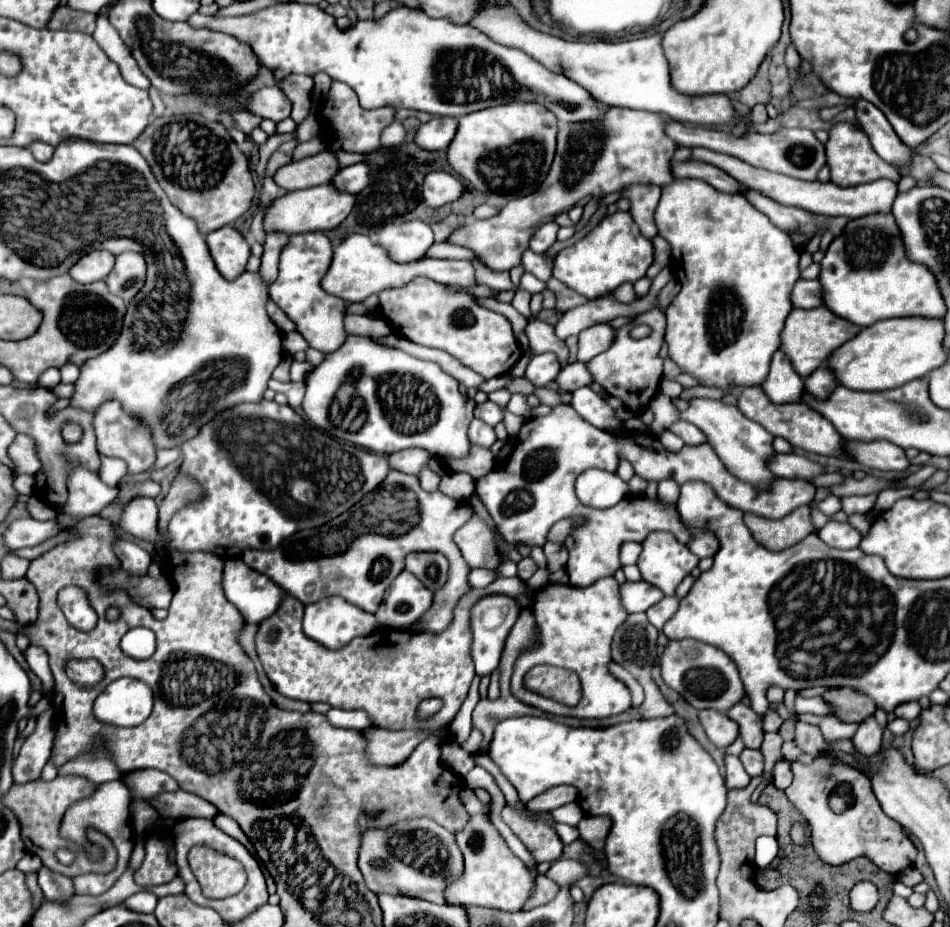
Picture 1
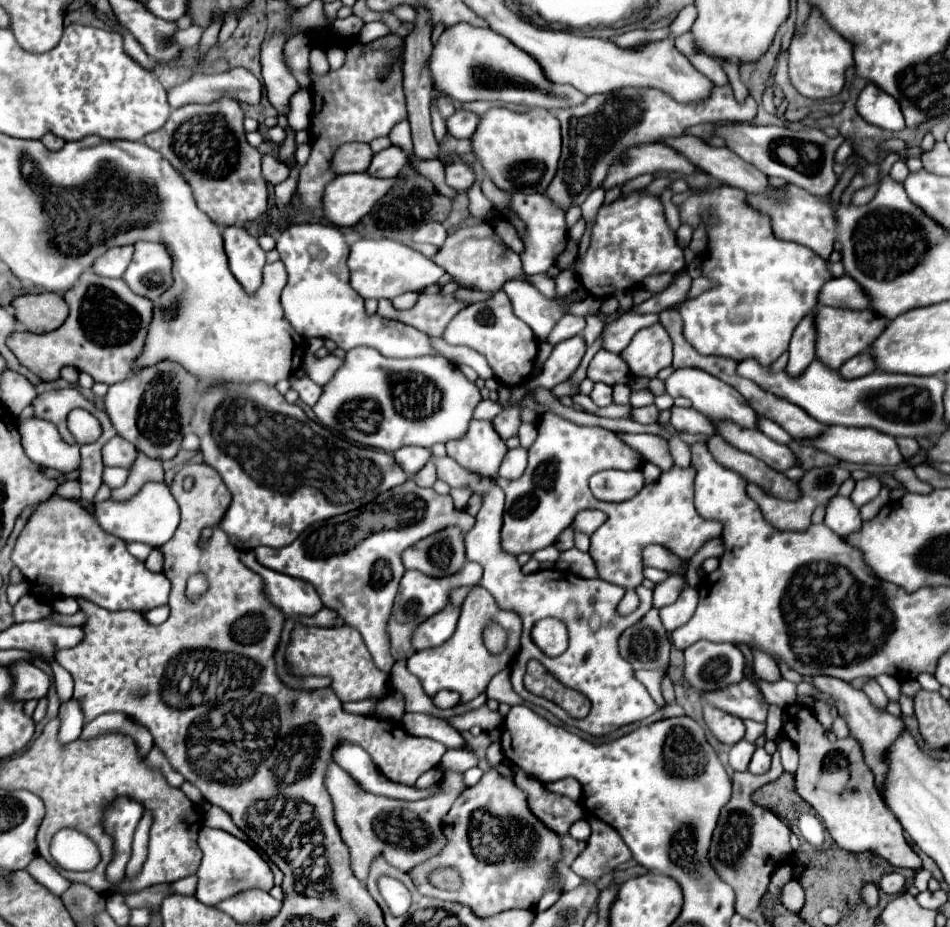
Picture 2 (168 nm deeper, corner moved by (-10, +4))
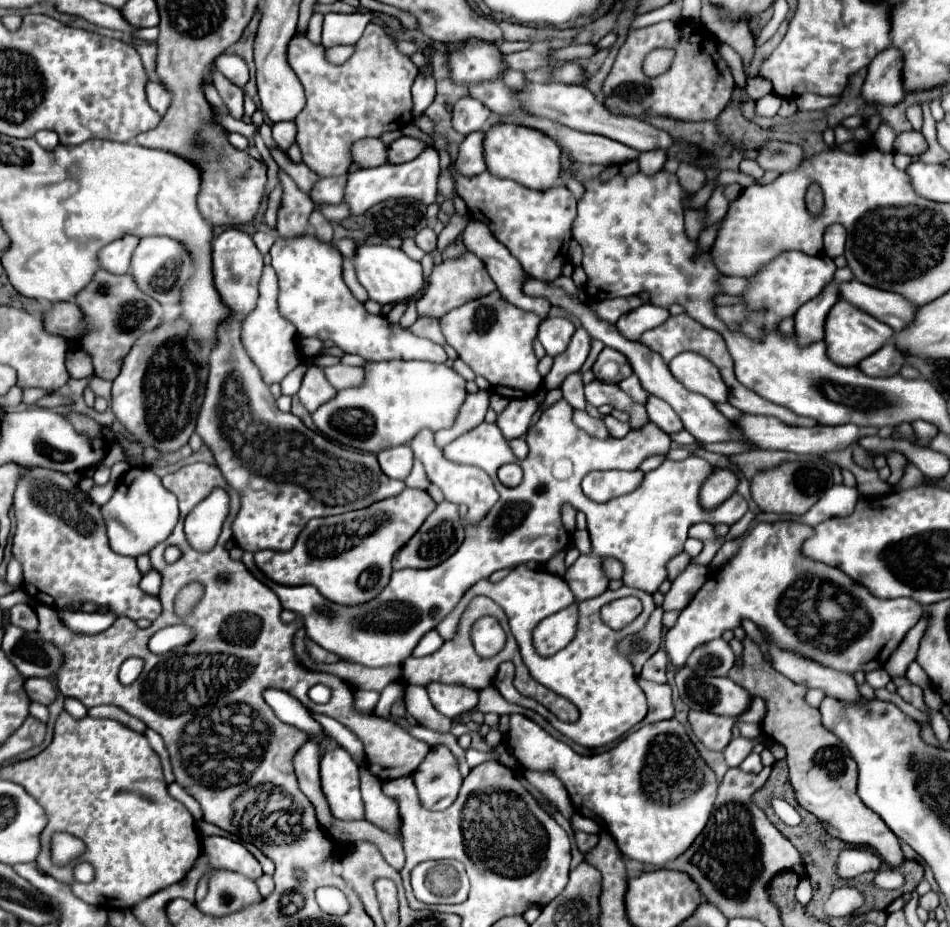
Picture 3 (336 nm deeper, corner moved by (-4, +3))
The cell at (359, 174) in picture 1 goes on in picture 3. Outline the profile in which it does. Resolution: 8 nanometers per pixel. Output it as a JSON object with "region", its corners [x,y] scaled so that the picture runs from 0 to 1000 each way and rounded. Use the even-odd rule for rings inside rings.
{"region":[[[423,147],[423,149],[415,151],[415,153],[408,157],[408,162],[406,162],[406,166],[408,166],[408,177],[425,177],[425,175],[432,175],[432,173],[436,173],[436,170],[442,166],[442,162],[446,162],[446,160],[448,160],[448,157],[446,157],[442,151]]]}

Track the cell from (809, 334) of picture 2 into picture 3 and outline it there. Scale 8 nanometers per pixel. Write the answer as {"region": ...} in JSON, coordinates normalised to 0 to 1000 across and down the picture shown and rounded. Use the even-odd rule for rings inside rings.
{"region":[[[874,306],[869,309],[869,313],[865,313],[865,317],[861,317],[859,321],[840,332],[836,341],[836,362],[840,365],[840,373],[848,375],[867,365],[869,339],[882,324],[882,311],[880,306]]]}

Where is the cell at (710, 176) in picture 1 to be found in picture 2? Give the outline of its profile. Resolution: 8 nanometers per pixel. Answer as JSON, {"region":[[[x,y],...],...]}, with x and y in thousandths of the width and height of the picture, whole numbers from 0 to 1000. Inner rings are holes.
{"region":[[[691,154],[691,156],[674,156],[674,161],[665,161],[657,174],[648,174],[644,182],[640,182],[640,191],[636,195],[636,202],[642,204],[646,200],[655,200],[672,189],[678,187],[693,187],[693,184],[709,184],[709,187],[731,187],[735,184],[724,172],[720,172],[716,165],[705,161],[703,156]]]}

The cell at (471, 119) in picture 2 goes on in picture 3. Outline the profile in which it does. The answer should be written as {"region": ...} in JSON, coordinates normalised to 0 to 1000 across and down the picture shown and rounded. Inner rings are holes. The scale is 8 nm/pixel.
{"region":[[[488,104],[486,108],[482,108],[476,119],[476,136],[486,147],[509,140],[509,134],[514,134],[514,127],[516,127],[516,119],[512,119],[512,114],[507,114],[503,108],[495,104]]]}

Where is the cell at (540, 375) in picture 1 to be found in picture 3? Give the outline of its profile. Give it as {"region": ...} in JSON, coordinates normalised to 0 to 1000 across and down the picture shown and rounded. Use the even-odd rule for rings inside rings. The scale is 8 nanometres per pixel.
{"region":[[[608,354],[604,358],[598,375],[592,382],[583,384],[583,393],[581,393],[581,399],[577,401],[577,406],[573,408],[573,416],[577,421],[587,419],[596,410],[596,406],[608,401],[619,384],[619,378],[621,378],[621,360],[617,360],[615,354]]]}

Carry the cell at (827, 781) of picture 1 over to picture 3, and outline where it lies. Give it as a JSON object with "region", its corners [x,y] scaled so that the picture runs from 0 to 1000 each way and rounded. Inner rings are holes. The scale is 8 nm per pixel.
{"region":[[[785,688],[783,693],[783,718],[771,721],[768,731],[783,740],[789,749],[796,749],[806,755],[806,775],[802,777],[802,787],[819,803],[829,809],[827,822],[832,828],[832,846],[836,848],[838,863],[844,872],[855,876],[869,898],[878,904],[884,904],[897,913],[916,913],[926,926],[937,934],[947,934],[954,926],[947,917],[943,900],[928,887],[928,882],[918,876],[903,859],[903,831],[893,807],[874,792],[865,779],[861,764],[855,764],[846,757],[848,740],[840,740],[815,723],[800,706],[800,699]]]}

